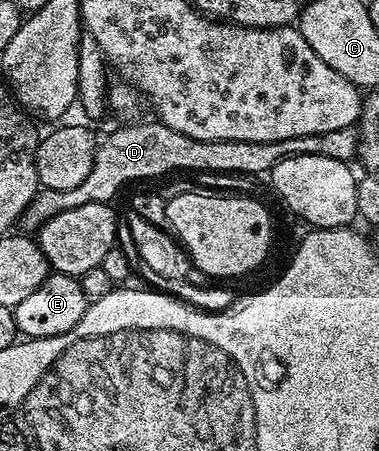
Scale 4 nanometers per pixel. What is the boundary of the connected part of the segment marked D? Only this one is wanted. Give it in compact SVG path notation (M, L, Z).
M151 123L128 124L125 128L114 129L105 140L101 139L96 146L94 166L90 166L90 174L86 174L85 180L79 186L74 186L74 190L40 188L21 213L19 227L38 230L46 221L54 218L54 214L62 214L62 210L115 201L123 184L131 180L152 180L175 168L180 172L237 172L240 176L260 176L263 172L264 175L271 173L278 162L291 156L318 154L324 158L352 162L360 151L360 134L355 127L330 130L326 134L306 134L302 138L288 138L282 142L226 142L190 138L186 134L178 134L178 130L170 130L170 126L165 124Z

